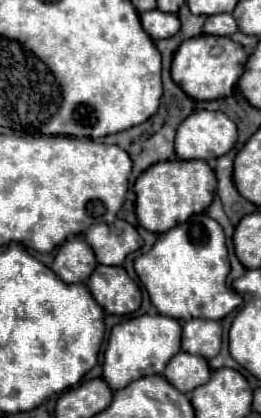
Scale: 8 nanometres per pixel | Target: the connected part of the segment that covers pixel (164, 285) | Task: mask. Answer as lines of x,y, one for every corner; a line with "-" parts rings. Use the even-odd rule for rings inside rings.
204,213
194,215
182,225
158,235
154,247
134,261
134,269
158,313
178,321
194,317
220,321
244,301
242,295
228,289
226,283
230,263
224,231

